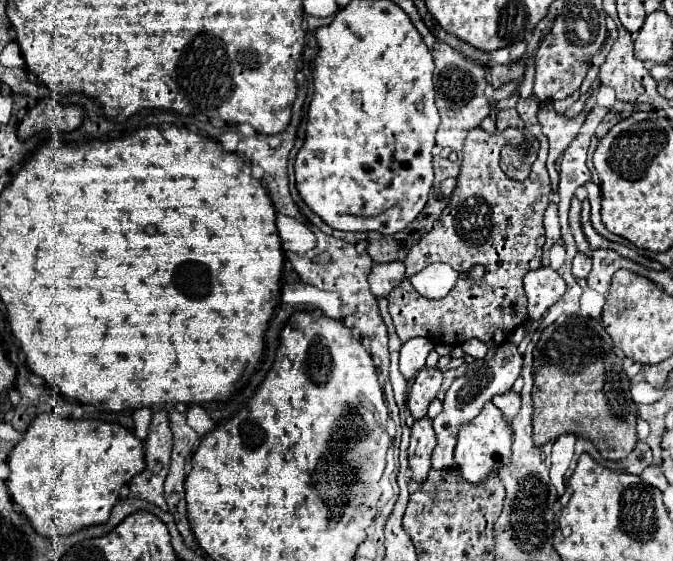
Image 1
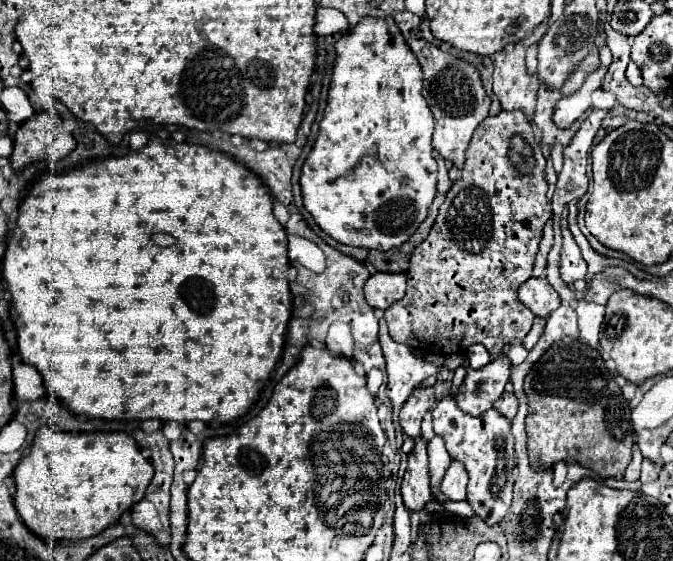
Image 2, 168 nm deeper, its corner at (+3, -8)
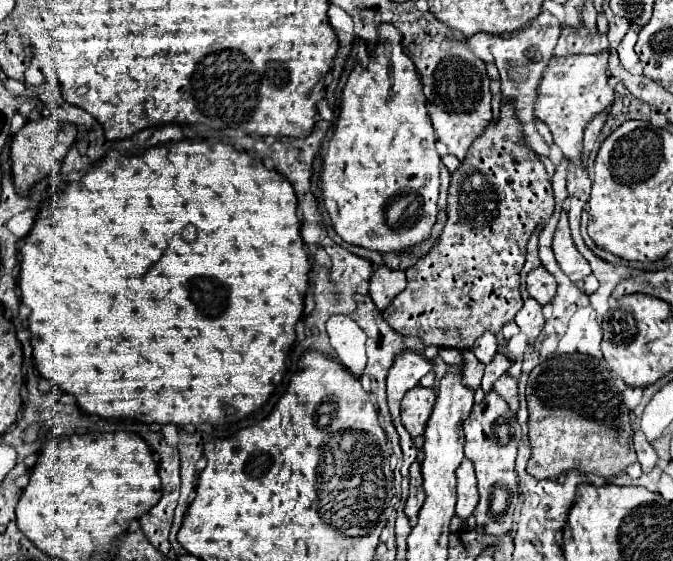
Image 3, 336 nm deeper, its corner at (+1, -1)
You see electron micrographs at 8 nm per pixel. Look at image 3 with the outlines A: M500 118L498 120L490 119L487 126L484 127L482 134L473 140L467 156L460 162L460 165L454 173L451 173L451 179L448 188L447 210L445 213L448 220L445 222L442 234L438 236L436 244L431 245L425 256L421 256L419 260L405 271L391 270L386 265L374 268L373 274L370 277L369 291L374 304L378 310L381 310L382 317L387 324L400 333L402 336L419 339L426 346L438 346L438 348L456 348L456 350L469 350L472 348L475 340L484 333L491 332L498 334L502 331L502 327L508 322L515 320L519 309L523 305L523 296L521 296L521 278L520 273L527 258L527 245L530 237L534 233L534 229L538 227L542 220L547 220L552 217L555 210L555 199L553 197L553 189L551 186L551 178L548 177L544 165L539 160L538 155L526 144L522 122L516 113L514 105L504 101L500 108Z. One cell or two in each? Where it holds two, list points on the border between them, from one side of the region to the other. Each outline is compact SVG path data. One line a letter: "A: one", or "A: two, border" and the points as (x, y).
A: two, border (405, 271), (406, 286), (383, 311)

